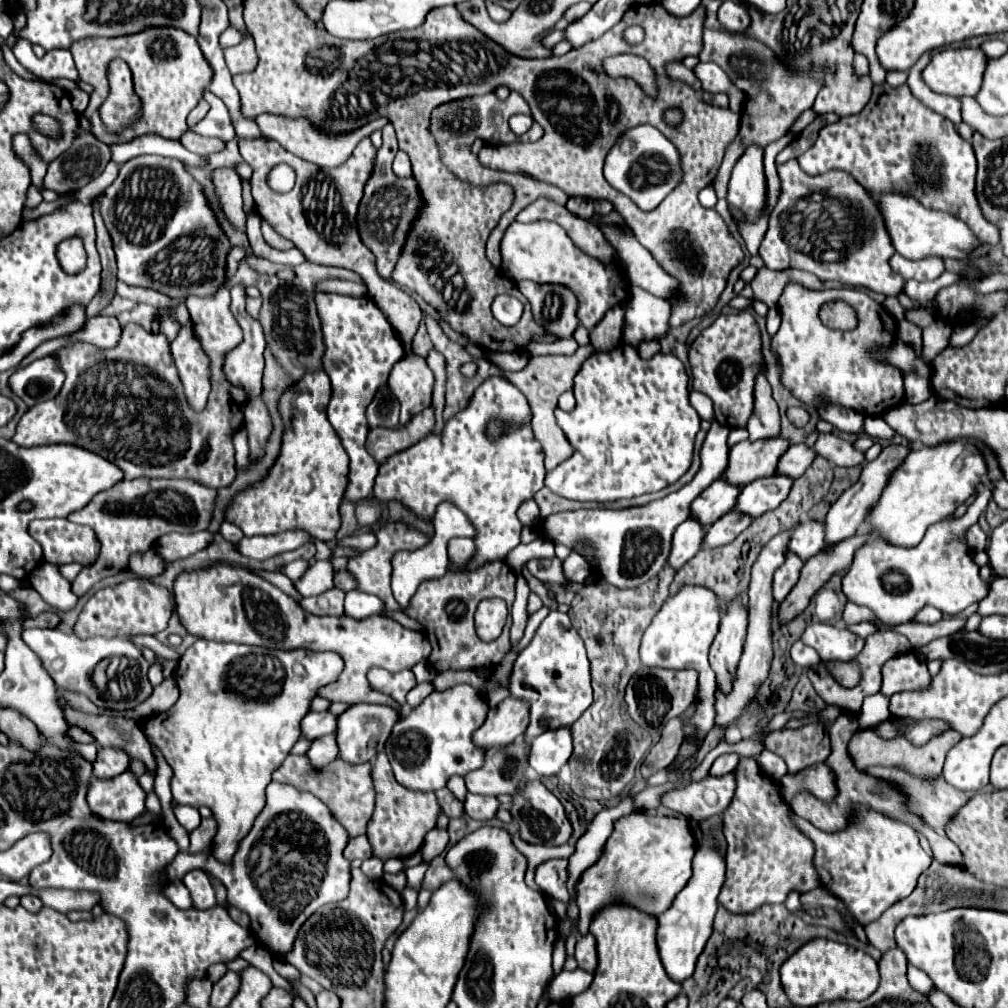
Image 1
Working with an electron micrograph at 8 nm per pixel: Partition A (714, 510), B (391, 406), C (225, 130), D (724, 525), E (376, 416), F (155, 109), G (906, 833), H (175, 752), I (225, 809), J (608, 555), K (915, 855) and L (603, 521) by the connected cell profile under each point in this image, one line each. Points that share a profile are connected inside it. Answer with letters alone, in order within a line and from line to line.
A
B E
C
D
F
G K
H I
J L

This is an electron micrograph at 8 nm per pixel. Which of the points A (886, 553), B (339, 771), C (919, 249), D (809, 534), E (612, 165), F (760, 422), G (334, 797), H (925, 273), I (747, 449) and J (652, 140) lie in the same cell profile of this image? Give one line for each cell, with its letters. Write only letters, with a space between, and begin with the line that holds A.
A
B G
C
D
E J
F
H
I

